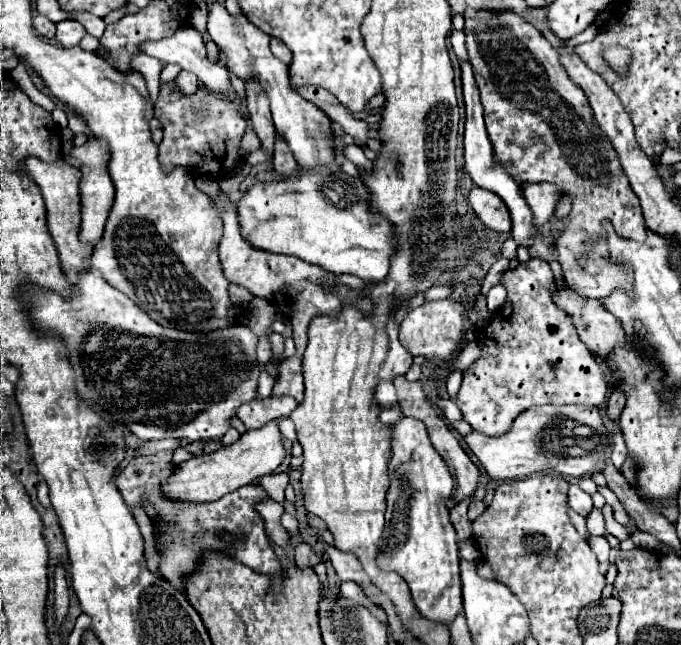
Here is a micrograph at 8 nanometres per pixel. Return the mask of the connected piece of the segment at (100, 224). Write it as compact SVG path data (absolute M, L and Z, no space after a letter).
M92 137L82 147L74 147L64 159L70 161L74 167L80 167L80 171L82 171L82 181L80 181L82 231L80 231L80 239L94 245L100 241L100 237L104 233L104 225L106 225L106 219L108 219L108 213L110 213L112 201L114 201L114 185L112 185L112 179L108 177L108 149L104 149L102 141L96 141Z

